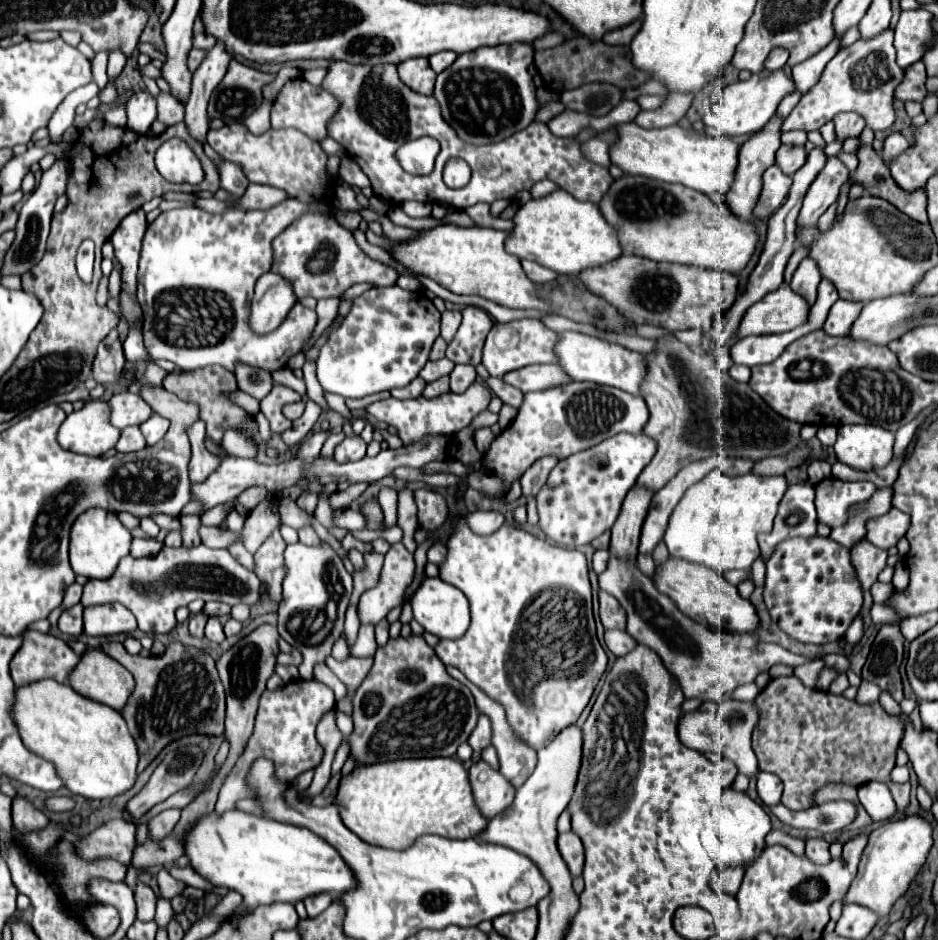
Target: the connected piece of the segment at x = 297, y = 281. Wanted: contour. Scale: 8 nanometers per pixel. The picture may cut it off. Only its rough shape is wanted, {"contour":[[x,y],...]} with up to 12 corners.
{"contour":[[304,214],[272,242],[296,300],[394,286],[334,218]]}

